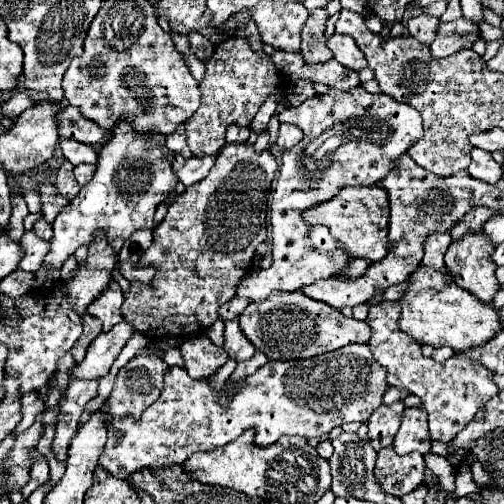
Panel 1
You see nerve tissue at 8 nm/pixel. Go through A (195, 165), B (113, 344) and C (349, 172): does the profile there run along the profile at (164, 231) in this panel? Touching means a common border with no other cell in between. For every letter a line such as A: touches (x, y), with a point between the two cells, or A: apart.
A: touches (205, 176)
B: touches (130, 324)
C: touches (240, 281)

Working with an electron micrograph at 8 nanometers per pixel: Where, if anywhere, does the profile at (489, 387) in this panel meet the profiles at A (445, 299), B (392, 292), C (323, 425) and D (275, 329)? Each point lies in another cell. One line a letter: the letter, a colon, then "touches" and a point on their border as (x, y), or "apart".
A: touches (402, 329)
B: touches (387, 299)
C: touches (378, 363)
D: touches (370, 330)

